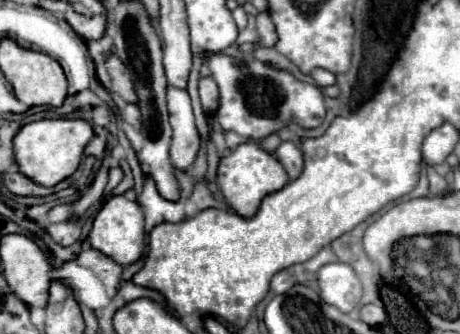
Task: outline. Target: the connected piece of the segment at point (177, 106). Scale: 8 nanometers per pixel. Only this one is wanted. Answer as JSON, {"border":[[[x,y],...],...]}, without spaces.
{"border":[[[168,87],[168,113],[174,129],[170,145],[170,161],[176,169],[186,171],[194,165],[200,151],[200,135],[196,129],[190,97],[186,91]]]}

